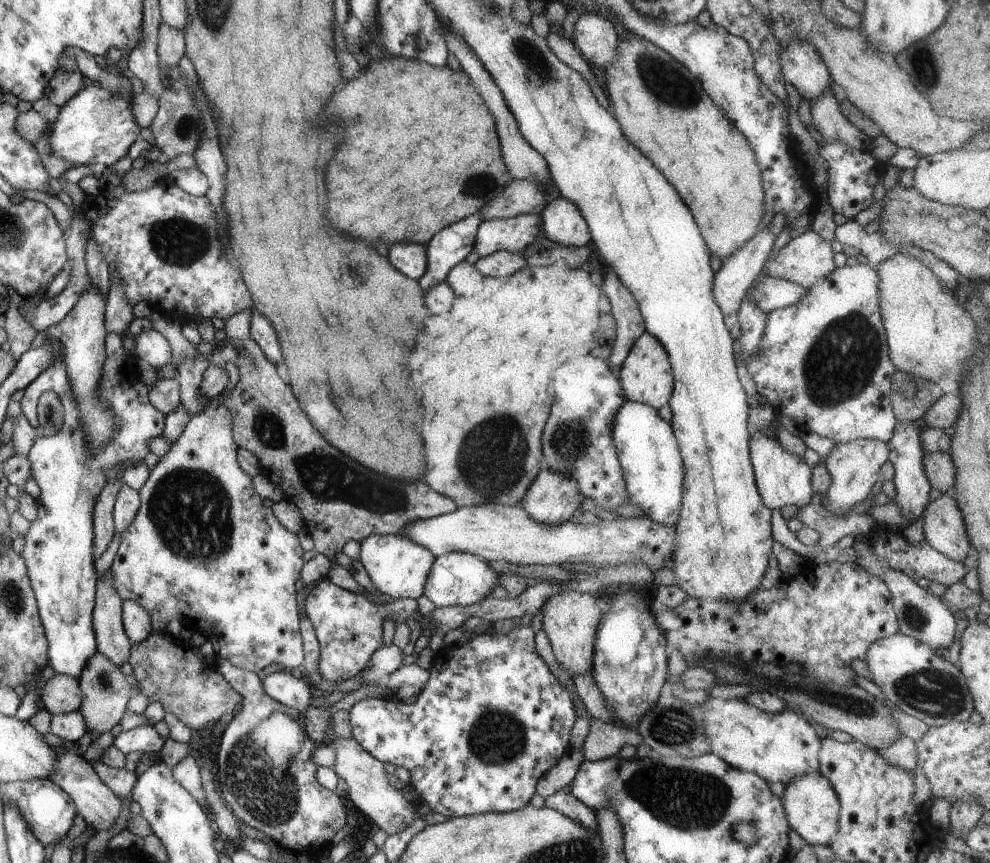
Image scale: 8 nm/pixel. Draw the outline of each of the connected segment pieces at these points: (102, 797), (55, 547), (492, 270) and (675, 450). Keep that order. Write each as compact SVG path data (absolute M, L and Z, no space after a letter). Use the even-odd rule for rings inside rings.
M73 751L59 756L57 770L49 779L59 787L63 787L71 795L71 798L76 803L76 810L79 810L82 818L96 832L110 830L114 826L116 818L122 814L122 808L124 808L123 800L100 780L100 777L87 759Z
M109 332L106 336L107 360L103 364L103 372L99 384L99 396L110 407L117 419L117 427L113 432L111 441L101 449L95 451L85 431L85 424L81 419L81 410L77 405L77 396L73 391L71 380L68 376L68 370L65 368L66 350L58 351L42 372L33 378L24 389L24 396L20 400L23 415L28 422L38 428L39 418L37 406L40 395L43 392L55 392L61 400L64 409L64 424L62 428L53 435L37 436L29 450L29 459L31 462L31 471L33 479L41 488L38 498L37 515L38 518L31 522L27 535L24 537L24 550L22 555L26 559L27 570L30 572L31 587L35 591L35 597L38 599L39 615L42 619L44 630L46 631L48 641L48 655L50 655L51 667L59 675L68 675L76 677L78 680L83 673L84 667L90 662L92 656L98 650L98 642L94 627L94 608L95 598L98 596L98 576L94 566L94 512L96 509L99 495L108 483L108 472L124 468L127 460L143 461L148 456L148 440L156 436L163 436L166 430L167 416L162 414L146 396L149 388L144 384L136 384L138 372L134 368L137 355L130 356L124 346L120 333Z
M498 251L480 257L475 263L475 267L482 275L500 278L512 276L512 274L528 265L522 253L509 253L508 251Z
M624 401L613 418L611 428L613 443L624 473L627 502L643 510L644 516L665 525L675 525L680 518L682 497L684 496L685 468L679 449L678 439L674 436L671 424L664 421L658 411L644 403Z

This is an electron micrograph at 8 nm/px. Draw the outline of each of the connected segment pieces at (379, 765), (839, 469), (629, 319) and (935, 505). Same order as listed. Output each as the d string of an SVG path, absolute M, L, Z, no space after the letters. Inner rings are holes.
M331 734L327 741L335 748L336 763L334 772L348 784L348 798L362 814L366 814L376 826L385 830L389 835L406 830L417 816L417 802L410 802L400 789L396 789L388 779L388 773L384 769L384 763L376 760L363 746L360 746L354 739L338 738Z
M858 439L852 442L838 443L830 454L822 460L831 476L827 490L826 509L832 515L843 515L850 506L862 502L874 490L874 484L880 480L880 469L889 460L889 446L881 440Z
M600 261L600 263L603 266L603 279L604 282L601 285L602 292L606 294L608 300L611 302L611 313L614 317L614 320L616 320L617 329L616 329L616 338L614 341L614 344L612 345L612 350L610 353L610 356L605 360L608 363L608 366L610 367L610 370L618 376L619 370L621 369L621 366L623 365L624 359L628 356L629 351L632 348L633 342L644 332L645 326L643 323L643 318L639 309L639 304L636 302L636 299L630 294L630 291L620 282L620 279L613 273L613 270L610 269L608 266L604 266L603 263Z
M949 492L926 505L923 532L925 541L932 548L952 560L963 562L970 550L964 520Z

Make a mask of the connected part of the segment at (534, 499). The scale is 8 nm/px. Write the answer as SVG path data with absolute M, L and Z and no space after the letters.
M544 467L528 487L520 505L537 521L559 525L572 518L584 498L574 477Z

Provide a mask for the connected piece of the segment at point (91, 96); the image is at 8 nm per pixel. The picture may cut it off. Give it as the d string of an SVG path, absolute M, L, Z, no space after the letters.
M88 82L75 97L63 104L46 132L51 154L76 166L100 162L109 167L126 157L130 146L140 136L141 128L131 111L132 90L131 94L118 91L103 90L98 84Z

